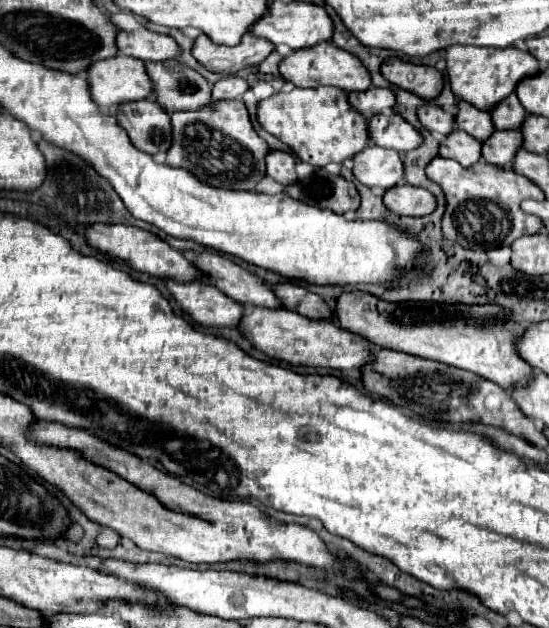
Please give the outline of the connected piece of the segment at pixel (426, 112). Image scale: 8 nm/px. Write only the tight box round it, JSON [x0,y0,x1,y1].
[417,103,455,137]

